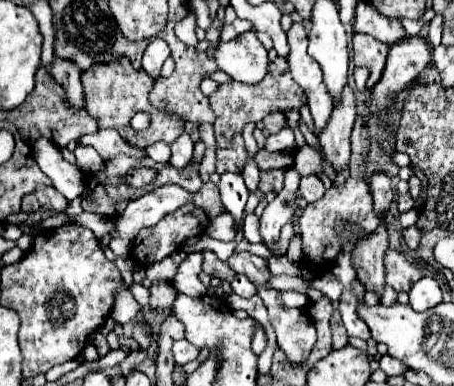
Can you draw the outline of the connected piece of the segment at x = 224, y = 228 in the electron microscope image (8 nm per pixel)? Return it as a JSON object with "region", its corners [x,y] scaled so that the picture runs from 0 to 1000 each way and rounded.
{"region":[[[487,552],[482,562],[460,573],[460,588],[452,593],[452,604],[465,619],[482,619],[482,624],[513,624],[518,619],[518,598],[513,598],[513,562],[504,562],[504,552]]]}

